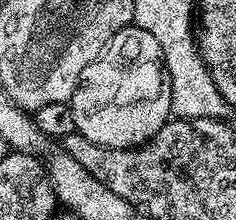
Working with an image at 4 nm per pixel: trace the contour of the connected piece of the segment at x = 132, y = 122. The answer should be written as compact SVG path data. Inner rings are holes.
M135 23L122 27L98 59L82 71L70 104L76 132L90 143L111 149L135 149L146 144L173 116L172 88L158 39Z

